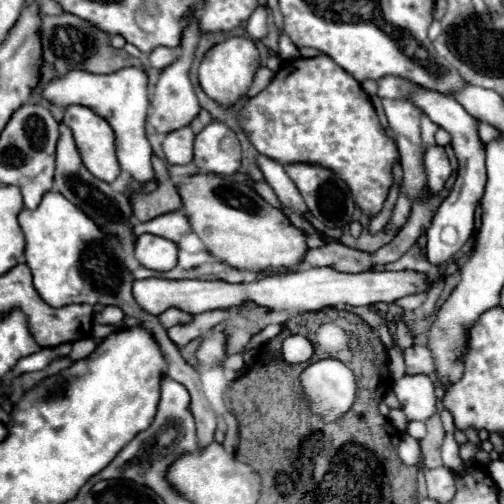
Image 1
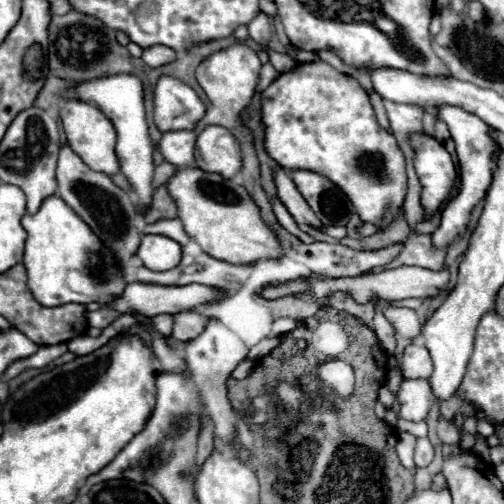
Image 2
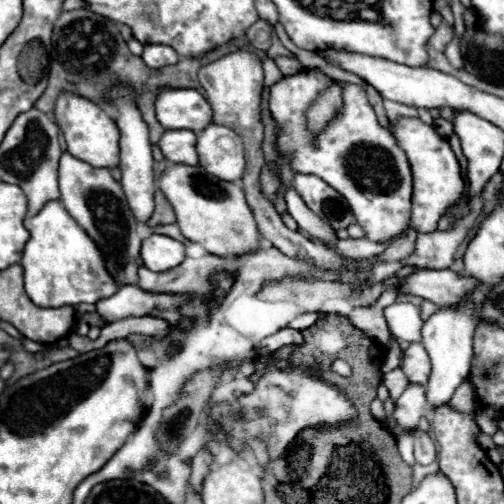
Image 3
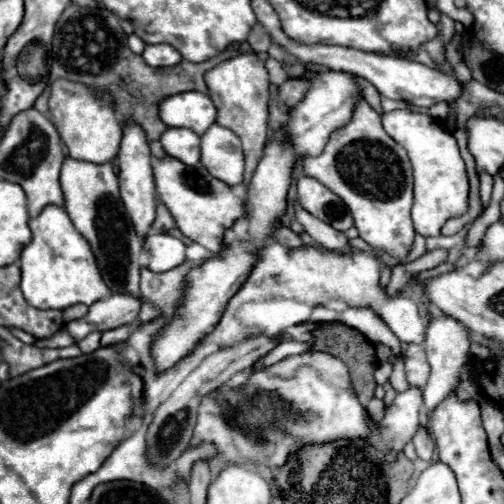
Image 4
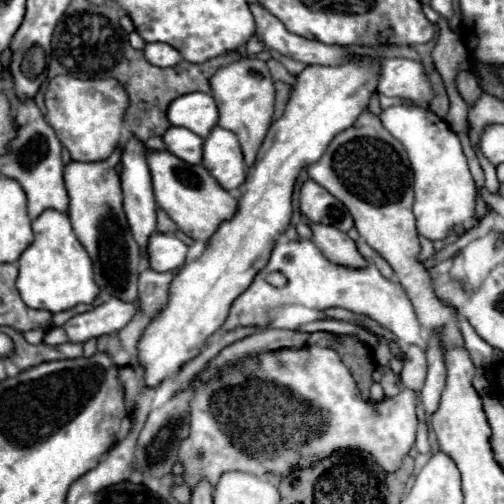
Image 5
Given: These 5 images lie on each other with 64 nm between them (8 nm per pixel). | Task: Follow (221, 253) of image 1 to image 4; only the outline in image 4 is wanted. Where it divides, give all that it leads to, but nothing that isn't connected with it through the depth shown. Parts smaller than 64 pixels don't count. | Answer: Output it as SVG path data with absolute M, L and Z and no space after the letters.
M164 156L158 158L152 168L158 200L170 210L178 230L210 252L220 252L222 232L244 214L242 200L232 192L232 188L228 188L228 184L220 184L220 180L216 180L206 168L198 168L198 164L186 166L172 156Z

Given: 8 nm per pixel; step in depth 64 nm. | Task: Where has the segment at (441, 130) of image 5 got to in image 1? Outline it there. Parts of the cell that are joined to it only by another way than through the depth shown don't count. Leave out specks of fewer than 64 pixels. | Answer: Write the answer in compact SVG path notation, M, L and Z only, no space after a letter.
M428 146L424 150L424 172L426 172L426 182L430 192L432 194L442 192L446 180L452 174L450 160L442 146Z

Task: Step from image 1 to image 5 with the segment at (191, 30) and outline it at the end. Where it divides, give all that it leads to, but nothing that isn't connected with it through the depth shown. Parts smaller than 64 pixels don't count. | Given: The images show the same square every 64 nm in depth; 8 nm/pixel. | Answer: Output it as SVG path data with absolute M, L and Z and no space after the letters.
M192 92L188 96L176 98L168 108L168 120L172 126L184 126L206 138L210 130L218 124L218 108L210 94Z

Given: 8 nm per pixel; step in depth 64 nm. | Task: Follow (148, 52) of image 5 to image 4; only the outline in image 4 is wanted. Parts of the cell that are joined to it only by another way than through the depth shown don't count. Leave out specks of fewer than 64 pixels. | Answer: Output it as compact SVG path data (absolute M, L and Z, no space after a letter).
M148 44L142 52L144 60L148 66L160 68L160 66L176 66L182 56L180 52L176 52L176 48L172 48L170 44Z

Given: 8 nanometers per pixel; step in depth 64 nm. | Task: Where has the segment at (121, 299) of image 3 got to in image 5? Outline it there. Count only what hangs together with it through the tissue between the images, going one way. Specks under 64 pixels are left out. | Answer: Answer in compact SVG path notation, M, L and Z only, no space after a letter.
M106 300L104 304L88 310L84 314L72 316L62 328L66 330L68 342L84 344L90 338L98 338L104 334L116 334L124 324L132 318L132 304L124 304L122 300Z

